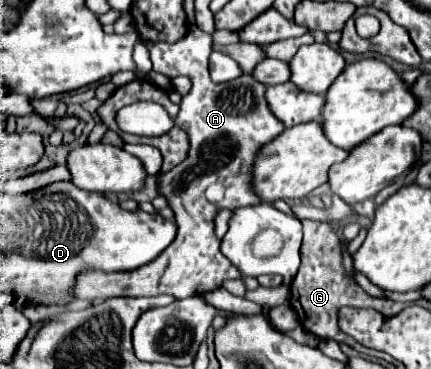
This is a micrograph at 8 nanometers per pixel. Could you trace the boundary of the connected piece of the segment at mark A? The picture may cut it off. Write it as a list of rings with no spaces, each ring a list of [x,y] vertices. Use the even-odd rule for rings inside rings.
[[[194,27],[188,31],[188,35],[178,41],[178,43],[158,43],[158,41],[144,41],[144,45],[150,51],[150,59],[154,65],[156,73],[162,73],[166,77],[176,77],[176,75],[186,75],[192,81],[192,89],[182,97],[180,101],[180,113],[175,119],[170,119],[166,109],[158,103],[150,103],[150,101],[140,101],[140,103],[132,103],[126,105],[124,109],[118,111],[116,115],[116,123],[122,131],[132,133],[132,135],[142,135],[142,137],[156,137],[156,135],[164,135],[166,131],[170,131],[172,127],[178,126],[186,133],[190,139],[190,149],[188,149],[188,157],[178,163],[174,169],[166,171],[166,173],[158,173],[158,189],[160,195],[168,199],[168,207],[172,207],[174,215],[176,215],[176,225],[178,225],[178,237],[174,239],[174,245],[170,245],[170,249],[166,249],[166,253],[162,253],[162,257],[158,257],[158,261],[152,261],[150,265],[138,267],[134,271],[118,271],[118,273],[104,273],[100,269],[84,269],[78,277],[76,283],[70,289],[70,295],[74,299],[88,299],[88,301],[104,301],[106,297],[122,297],[122,295],[130,295],[130,297],[150,297],[150,295],[172,295],[174,299],[186,299],[192,295],[202,295],[208,291],[218,289],[226,279],[240,279],[242,275],[238,275],[238,269],[234,269],[234,265],[230,265],[230,261],[220,253],[220,241],[214,235],[214,217],[218,213],[218,209],[238,209],[238,207],[246,207],[246,205],[256,205],[260,203],[258,197],[254,197],[254,191],[250,189],[250,165],[254,159],[254,153],[268,141],[272,141],[274,137],[278,137],[284,131],[284,125],[276,121],[276,117],[270,113],[266,99],[264,99],[264,91],[266,87],[258,81],[254,81],[252,75],[240,75],[238,79],[230,81],[230,83],[214,83],[208,75],[208,55],[210,55],[210,45],[212,45],[212,35]],[[212,183],[222,183],[224,185],[224,199],[218,203],[212,203],[206,197],[206,189]]]

